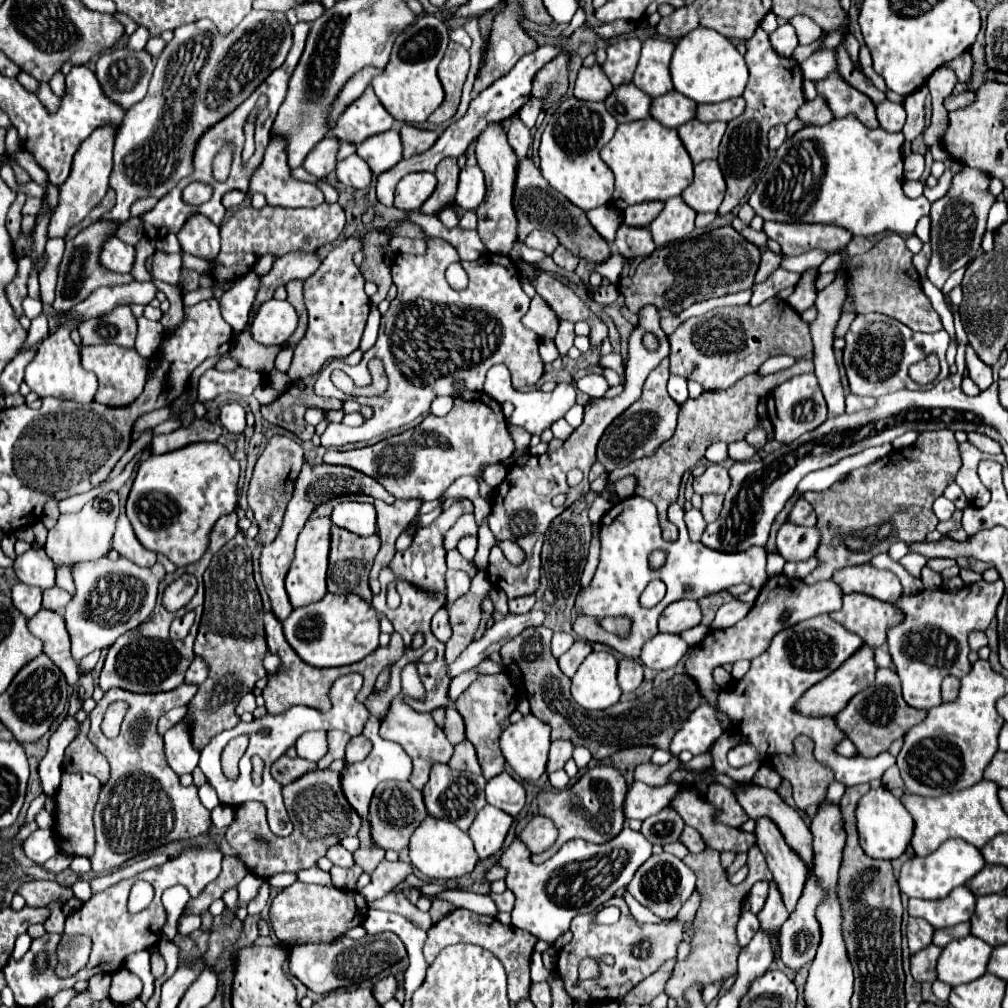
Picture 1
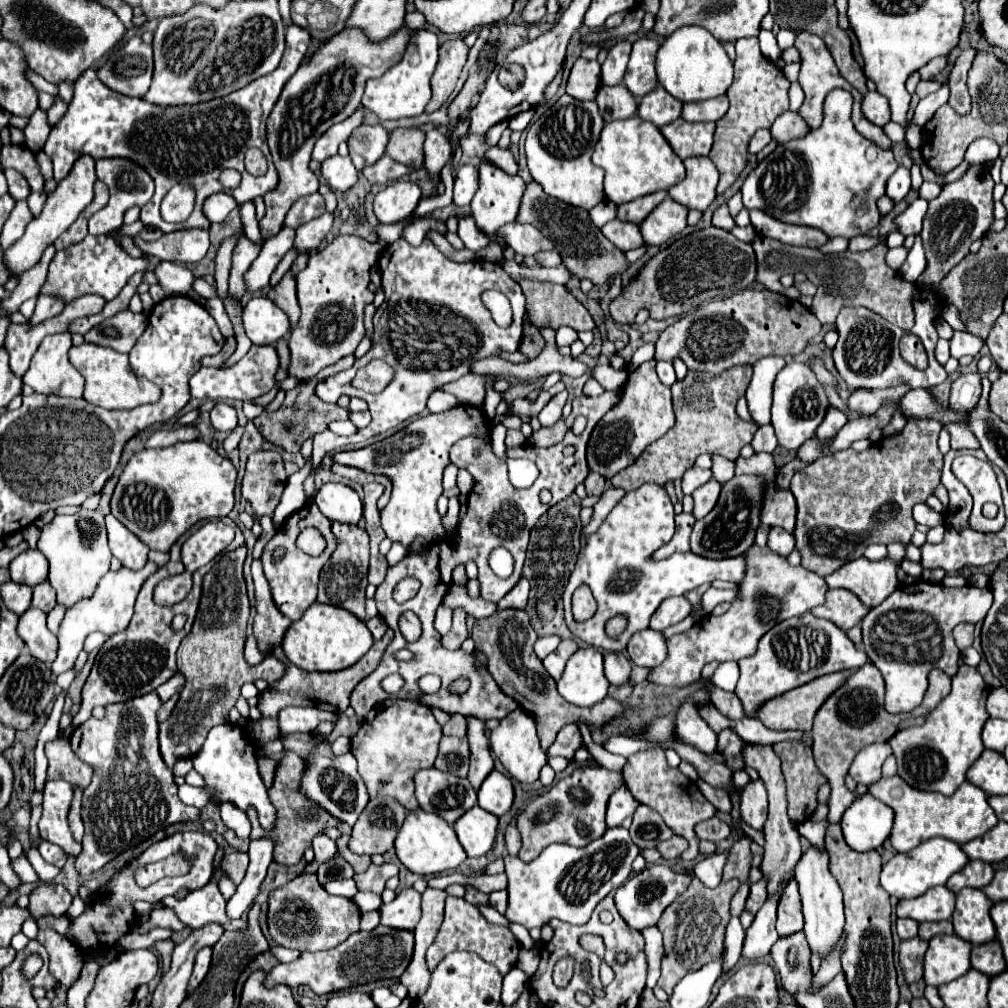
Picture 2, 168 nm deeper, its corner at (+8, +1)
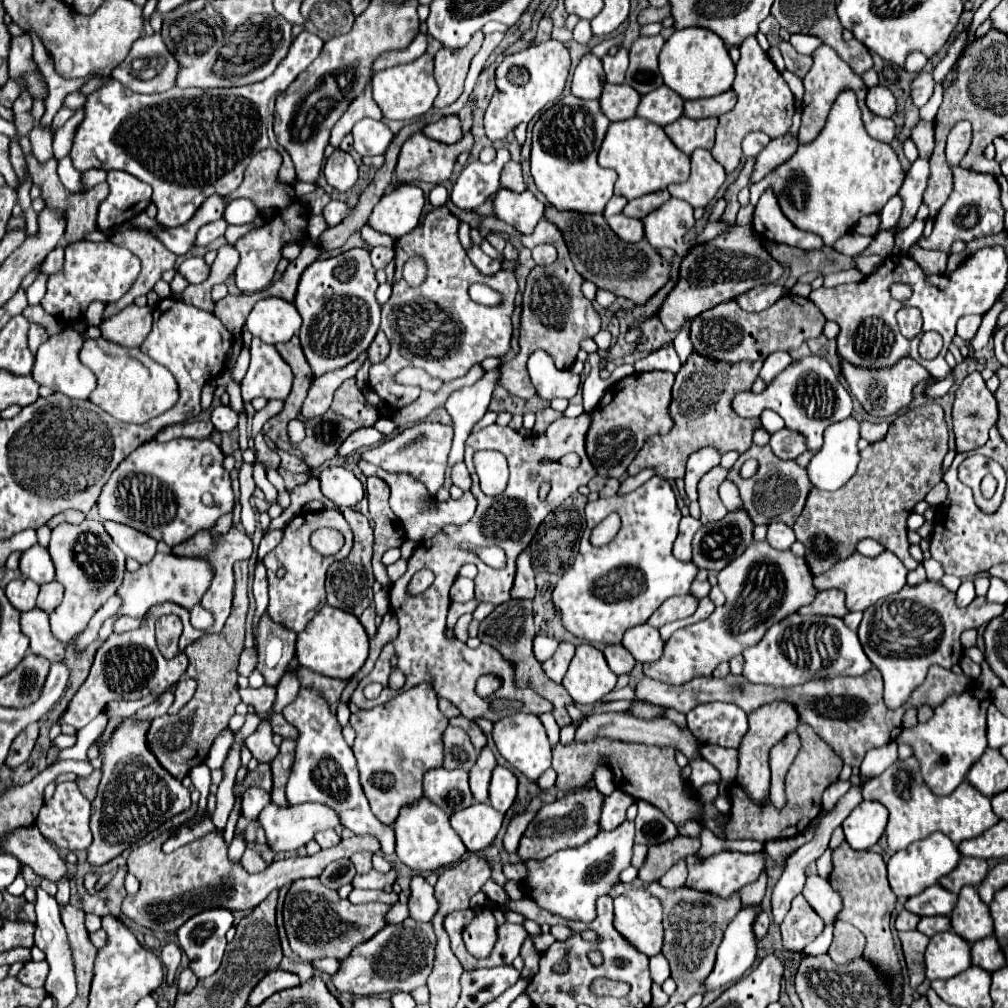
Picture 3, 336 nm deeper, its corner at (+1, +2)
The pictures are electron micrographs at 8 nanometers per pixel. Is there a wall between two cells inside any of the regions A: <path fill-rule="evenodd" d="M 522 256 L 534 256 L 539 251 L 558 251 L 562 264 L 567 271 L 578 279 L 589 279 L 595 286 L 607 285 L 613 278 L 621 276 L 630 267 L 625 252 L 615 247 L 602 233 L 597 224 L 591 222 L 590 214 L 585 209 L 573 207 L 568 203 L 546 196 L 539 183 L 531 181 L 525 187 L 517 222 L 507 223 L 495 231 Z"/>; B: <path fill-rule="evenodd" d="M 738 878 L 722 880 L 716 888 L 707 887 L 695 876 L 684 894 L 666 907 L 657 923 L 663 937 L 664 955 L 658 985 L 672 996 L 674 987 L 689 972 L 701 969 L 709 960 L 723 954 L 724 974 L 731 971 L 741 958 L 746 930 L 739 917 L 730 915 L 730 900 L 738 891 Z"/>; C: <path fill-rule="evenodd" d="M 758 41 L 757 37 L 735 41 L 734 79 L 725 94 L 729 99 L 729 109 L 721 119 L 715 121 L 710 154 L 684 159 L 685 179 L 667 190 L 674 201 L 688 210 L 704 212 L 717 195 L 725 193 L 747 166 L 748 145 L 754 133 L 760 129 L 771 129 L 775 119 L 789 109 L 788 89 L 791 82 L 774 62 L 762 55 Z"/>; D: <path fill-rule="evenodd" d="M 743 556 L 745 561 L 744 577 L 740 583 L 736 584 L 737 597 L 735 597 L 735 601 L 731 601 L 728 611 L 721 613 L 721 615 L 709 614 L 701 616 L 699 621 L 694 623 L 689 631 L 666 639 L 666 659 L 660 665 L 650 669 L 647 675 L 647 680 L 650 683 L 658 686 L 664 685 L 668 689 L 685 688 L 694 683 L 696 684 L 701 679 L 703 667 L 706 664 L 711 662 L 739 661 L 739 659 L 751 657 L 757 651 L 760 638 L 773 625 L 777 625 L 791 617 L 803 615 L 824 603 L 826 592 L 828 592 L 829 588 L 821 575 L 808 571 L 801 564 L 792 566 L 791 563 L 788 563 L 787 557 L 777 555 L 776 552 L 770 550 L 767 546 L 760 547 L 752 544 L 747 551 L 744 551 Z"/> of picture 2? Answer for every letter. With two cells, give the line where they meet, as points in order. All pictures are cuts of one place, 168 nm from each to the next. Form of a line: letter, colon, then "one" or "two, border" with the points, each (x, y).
A: two, border (517, 222), (528, 223), (537, 227), (552, 242), (555, 249)
B: two, border (731, 916), (724, 932), (723, 953)
C: two, border (709, 155), (718, 171), (717, 194)
D: one

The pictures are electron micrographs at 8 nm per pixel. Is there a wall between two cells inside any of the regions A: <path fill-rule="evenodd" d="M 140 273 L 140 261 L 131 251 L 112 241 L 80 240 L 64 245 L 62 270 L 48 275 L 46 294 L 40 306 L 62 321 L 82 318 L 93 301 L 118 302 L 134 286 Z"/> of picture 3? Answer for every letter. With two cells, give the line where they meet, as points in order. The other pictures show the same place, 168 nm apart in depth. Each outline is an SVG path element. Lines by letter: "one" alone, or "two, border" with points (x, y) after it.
A: one

